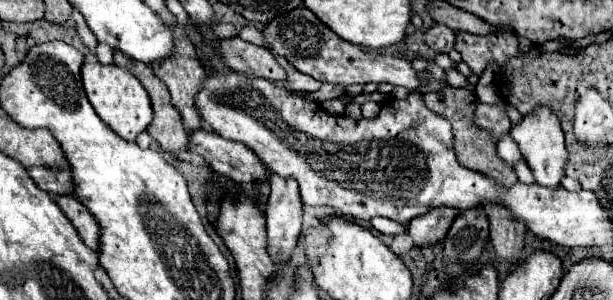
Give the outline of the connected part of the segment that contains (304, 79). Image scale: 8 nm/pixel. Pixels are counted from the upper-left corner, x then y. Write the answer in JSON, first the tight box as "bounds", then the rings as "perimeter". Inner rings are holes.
{"bounds":[274,54,320,94],"perimeter":[[[274,54],[274,58],[280,62],[280,66],[286,70],[286,74],[288,74],[288,88],[292,90],[292,92],[308,92],[308,94],[312,94],[312,92],[316,92],[316,90],[320,90],[320,82],[318,80],[314,80],[312,76],[306,76],[306,74],[302,74],[300,70],[294,70],[294,66],[290,66],[288,62],[286,62],[286,58],[282,58],[282,56],[276,56]]]}

